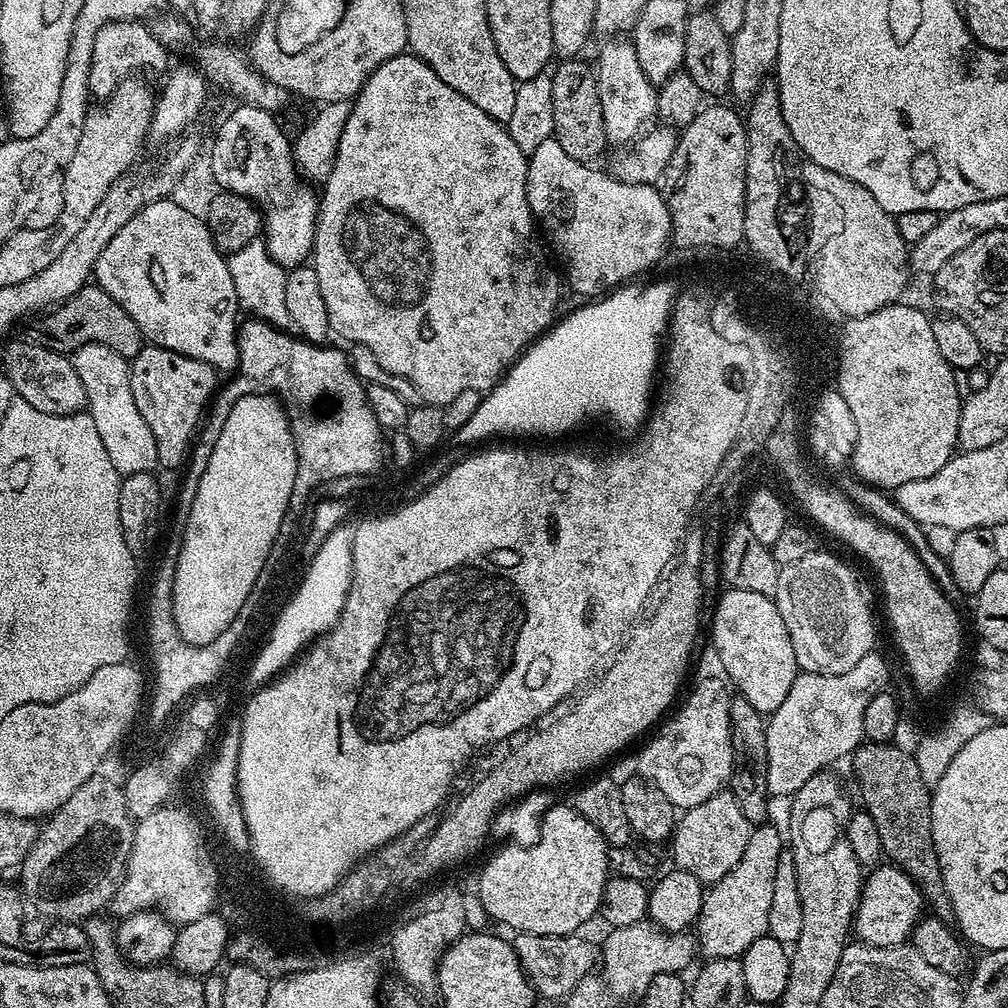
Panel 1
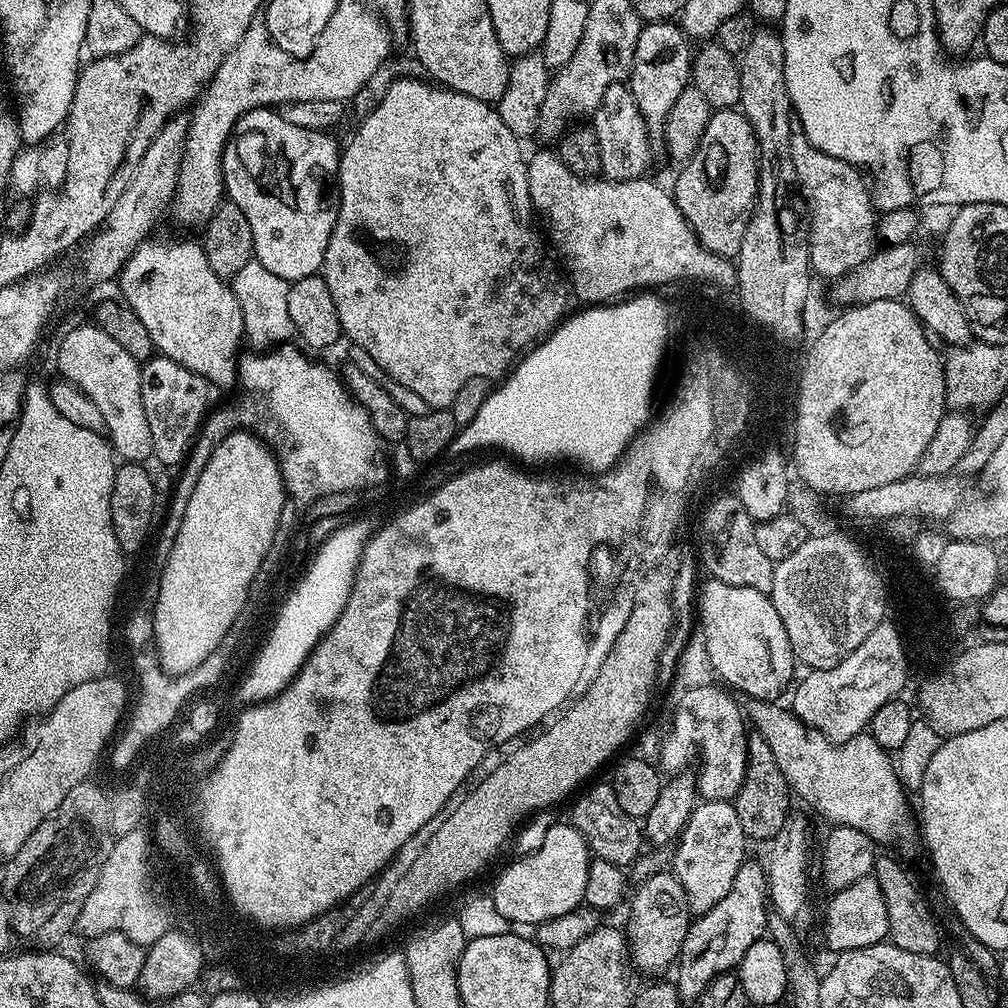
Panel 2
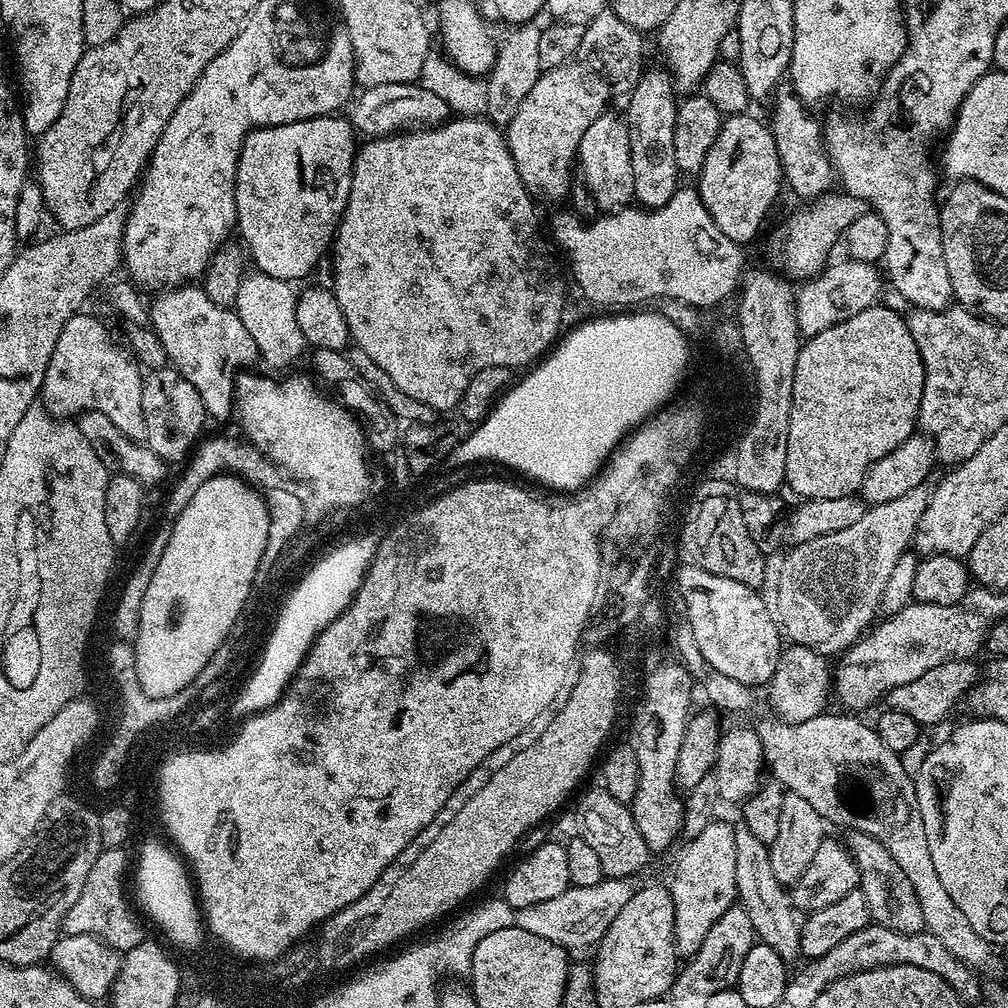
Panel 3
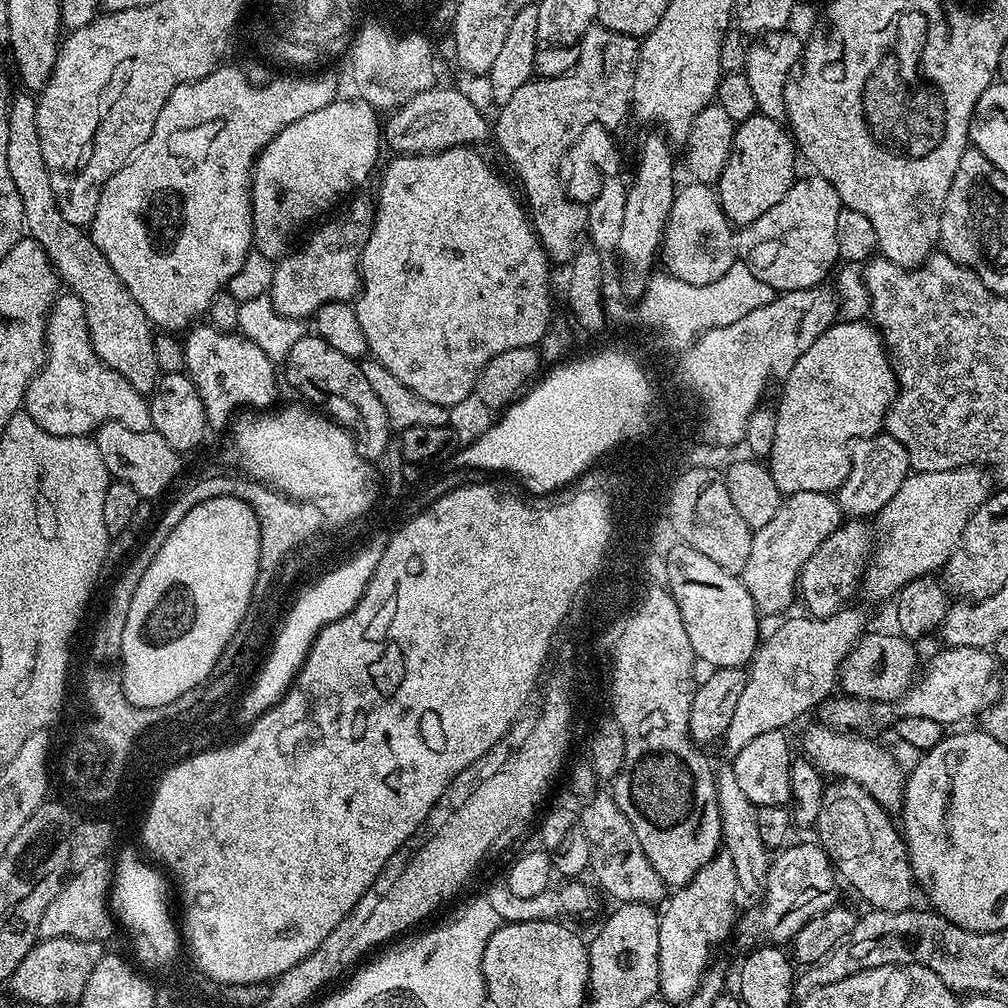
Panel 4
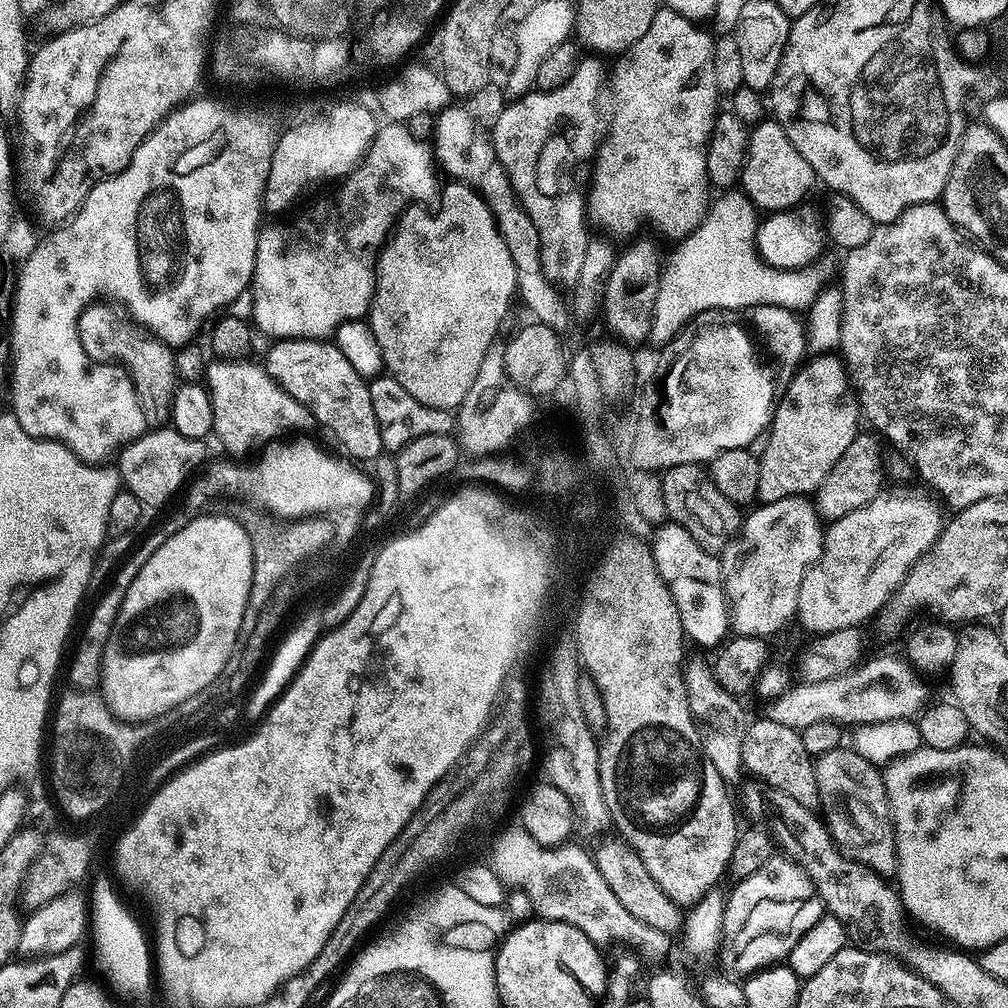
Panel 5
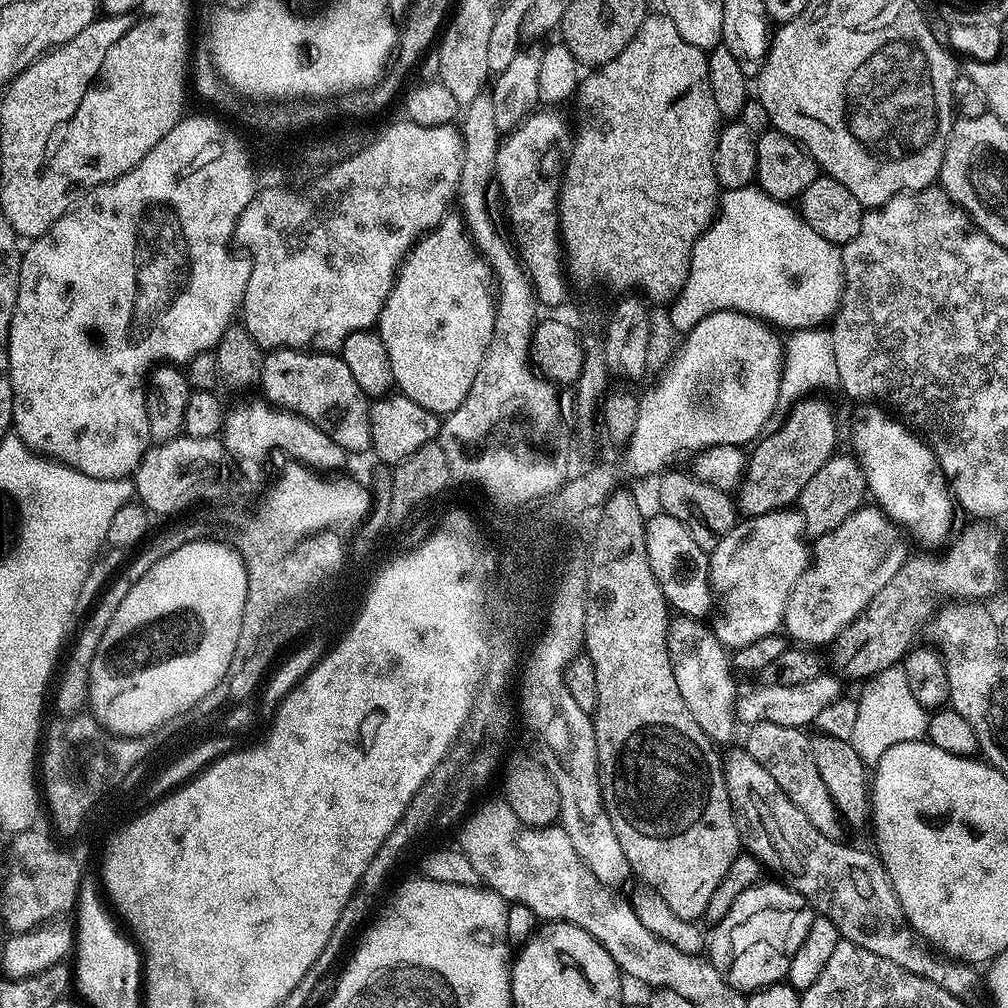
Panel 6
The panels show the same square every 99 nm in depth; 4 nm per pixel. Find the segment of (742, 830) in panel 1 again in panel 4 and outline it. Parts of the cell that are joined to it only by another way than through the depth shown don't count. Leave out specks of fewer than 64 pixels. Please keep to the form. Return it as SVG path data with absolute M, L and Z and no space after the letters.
M723 850L717 852L705 868L698 870L690 883L683 884L667 897L663 905L664 912L662 908L659 913L658 978L659 995L669 1005L684 1005L698 990L700 979L713 963L712 951L731 932L733 935L734 925L738 920L736 904L738 905L738 874L734 871L734 862L730 862L730 854Z

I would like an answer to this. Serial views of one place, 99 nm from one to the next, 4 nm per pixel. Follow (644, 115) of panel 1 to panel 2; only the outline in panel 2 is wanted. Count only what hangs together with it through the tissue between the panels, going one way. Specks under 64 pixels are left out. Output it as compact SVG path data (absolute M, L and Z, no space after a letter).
M627 83L615 84L602 94L602 102L590 117L590 127L596 133L600 172L608 181L638 180L645 175L654 150L648 141L646 122L634 102L634 94Z

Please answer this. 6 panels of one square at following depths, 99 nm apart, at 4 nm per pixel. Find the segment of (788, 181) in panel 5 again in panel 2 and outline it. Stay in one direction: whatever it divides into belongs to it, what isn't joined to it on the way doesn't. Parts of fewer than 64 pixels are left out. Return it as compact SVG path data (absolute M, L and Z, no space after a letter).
M736 108L713 111L702 142L676 176L674 199L697 239L708 251L734 258L742 246L742 234L756 209L756 191L760 185L760 161L750 122Z

